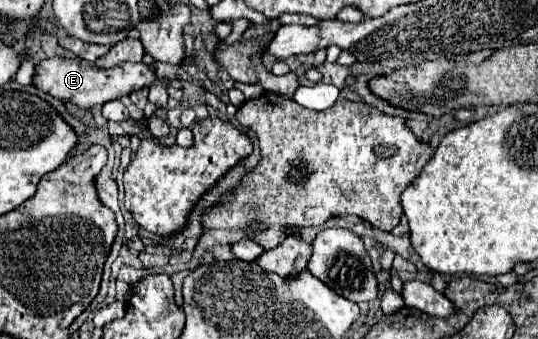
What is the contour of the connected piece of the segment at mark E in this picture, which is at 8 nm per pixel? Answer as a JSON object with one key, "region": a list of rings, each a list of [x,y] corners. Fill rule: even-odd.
{"region":[[[47,58],[37,64],[33,84],[51,96],[63,100],[63,102],[75,102],[81,108],[93,108],[97,104],[105,104],[109,100],[127,96],[135,90],[141,90],[145,86],[151,86],[157,78],[155,66],[143,64],[143,62],[127,62],[119,64],[115,68],[101,68],[93,62],[85,62],[79,58]]]}

